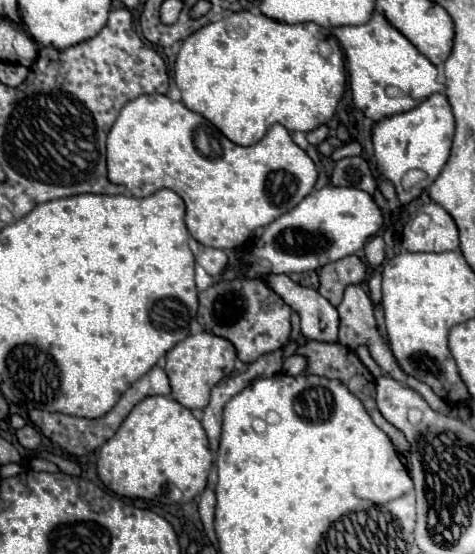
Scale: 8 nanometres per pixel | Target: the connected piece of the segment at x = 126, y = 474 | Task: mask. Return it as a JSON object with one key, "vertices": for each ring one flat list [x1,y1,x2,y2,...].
{"vertices":[[149,396,131,410,115,436,101,446,97,474,115,495,191,502,205,490,211,464,213,456,201,422,171,396]]}

